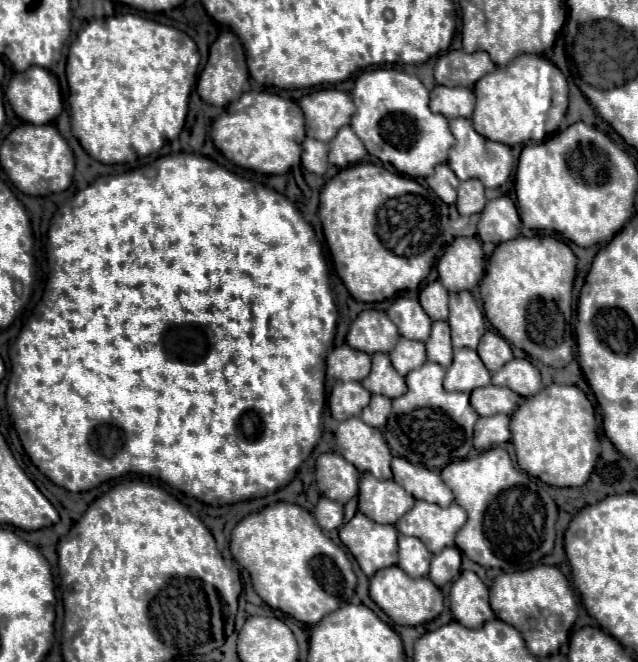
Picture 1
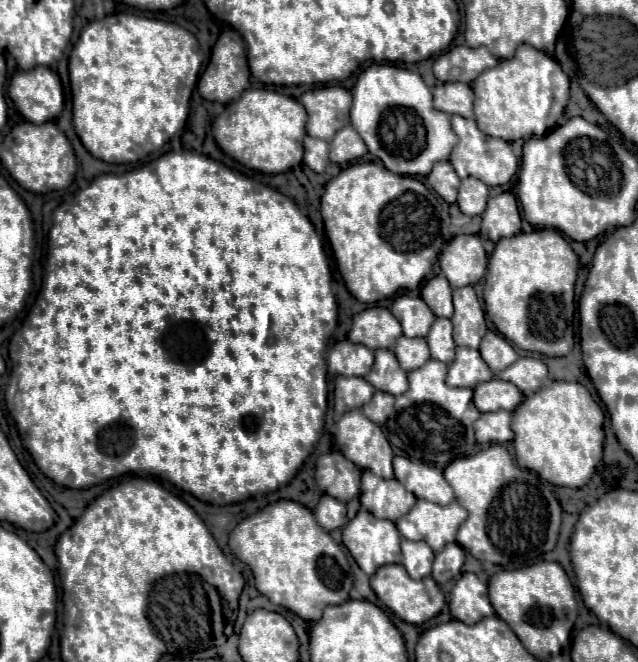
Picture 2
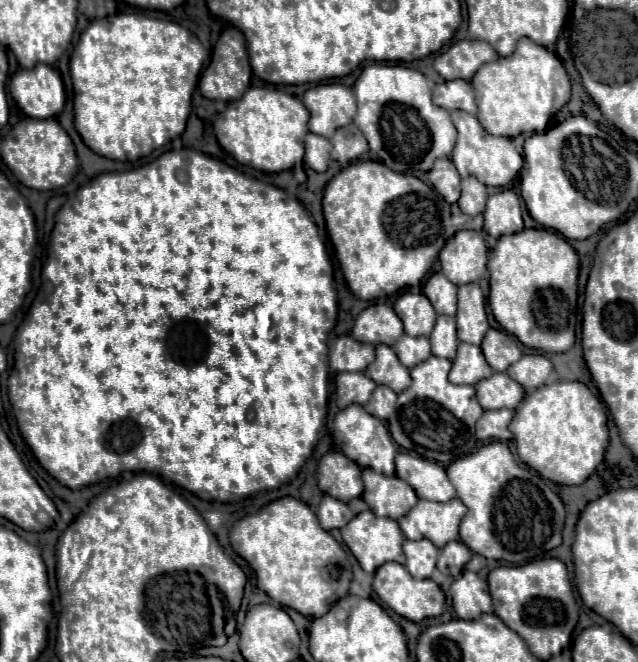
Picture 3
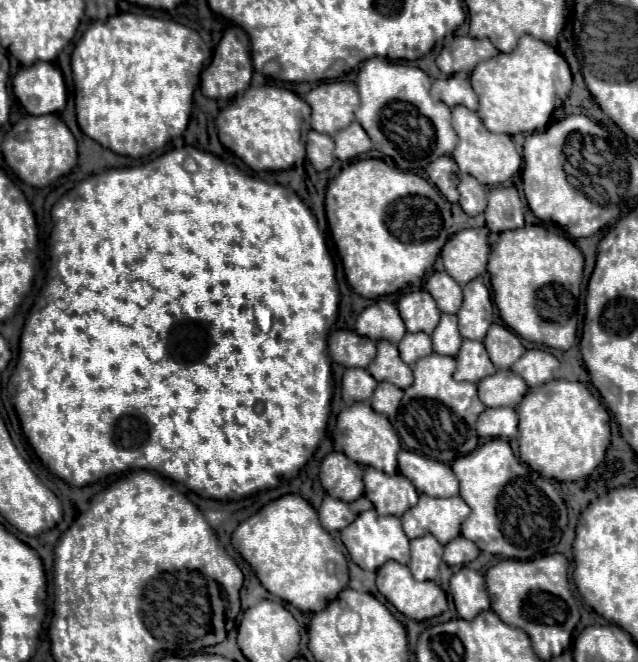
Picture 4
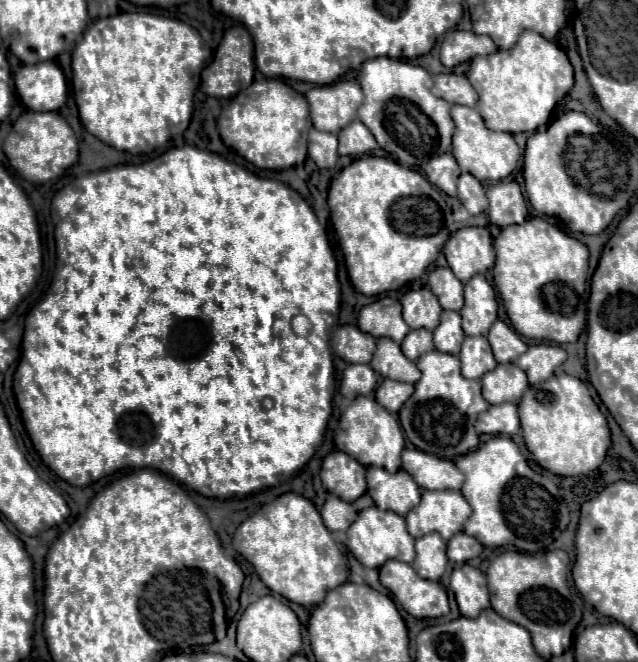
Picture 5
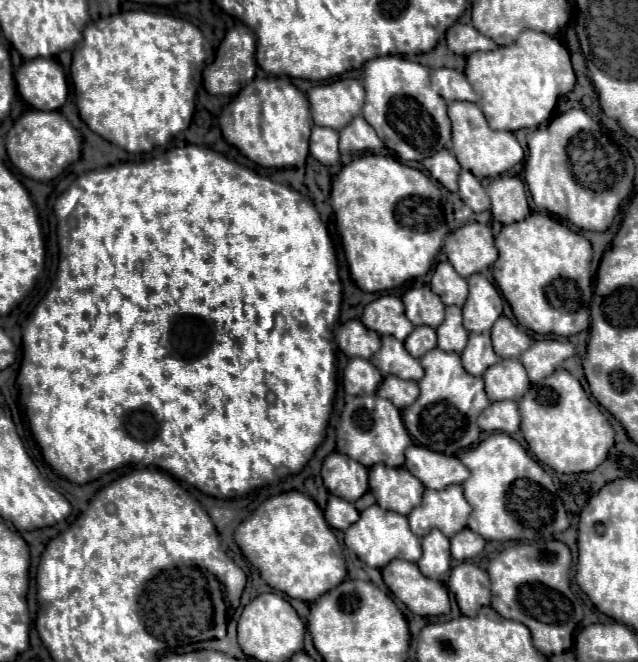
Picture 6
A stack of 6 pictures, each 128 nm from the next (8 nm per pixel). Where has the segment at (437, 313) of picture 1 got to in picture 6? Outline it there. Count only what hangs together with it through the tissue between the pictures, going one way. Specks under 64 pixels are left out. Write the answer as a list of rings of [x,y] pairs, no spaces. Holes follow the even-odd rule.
[[[442,262],[436,266],[430,288],[440,296],[446,306],[462,306],[468,296],[468,284],[462,276],[456,274],[450,262]]]

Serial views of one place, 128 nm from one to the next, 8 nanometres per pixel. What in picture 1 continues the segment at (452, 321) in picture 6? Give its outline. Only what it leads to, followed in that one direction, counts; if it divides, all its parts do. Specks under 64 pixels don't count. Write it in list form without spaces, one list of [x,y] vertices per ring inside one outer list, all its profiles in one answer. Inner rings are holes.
[[[434,322],[432,334],[426,342],[426,354],[430,362],[436,362],[444,368],[452,364],[452,342],[450,342],[450,328],[448,322]]]

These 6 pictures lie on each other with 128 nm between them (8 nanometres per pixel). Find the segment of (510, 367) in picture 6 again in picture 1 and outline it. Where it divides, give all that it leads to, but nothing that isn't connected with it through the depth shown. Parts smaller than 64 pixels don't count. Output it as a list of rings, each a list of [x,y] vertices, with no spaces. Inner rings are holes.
[[[482,386],[470,394],[470,404],[480,416],[494,414],[512,414],[520,404],[520,396],[516,396],[510,388],[500,386]]]

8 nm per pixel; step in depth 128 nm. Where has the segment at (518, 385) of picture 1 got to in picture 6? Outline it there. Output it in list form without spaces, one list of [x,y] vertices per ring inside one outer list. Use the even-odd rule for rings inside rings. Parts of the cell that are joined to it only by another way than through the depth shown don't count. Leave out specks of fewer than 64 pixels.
[[[544,338],[534,342],[522,356],[520,362],[524,364],[528,378],[532,382],[540,382],[546,376],[550,376],[556,366],[560,366],[564,360],[574,356],[574,346],[566,340],[554,340]]]

